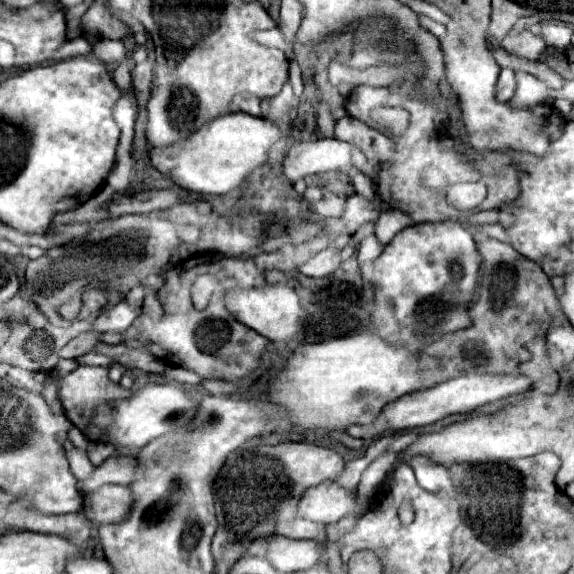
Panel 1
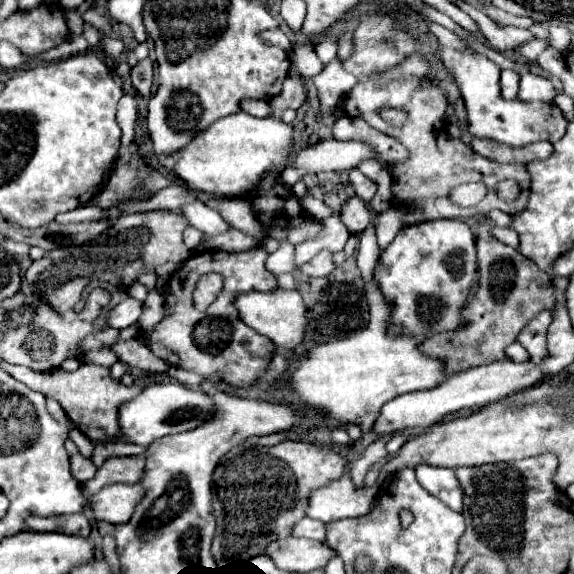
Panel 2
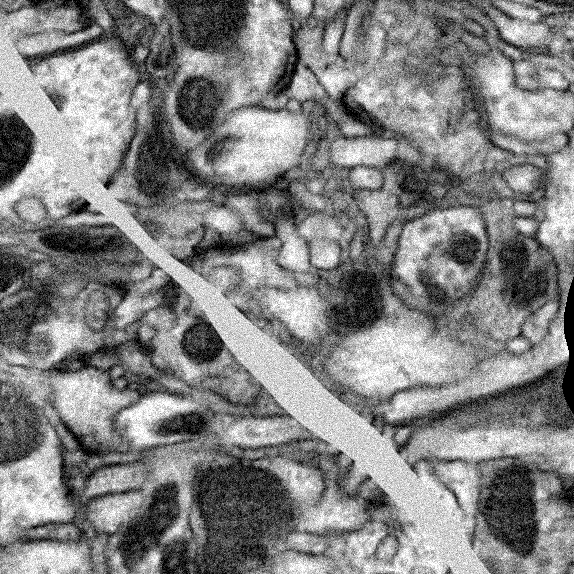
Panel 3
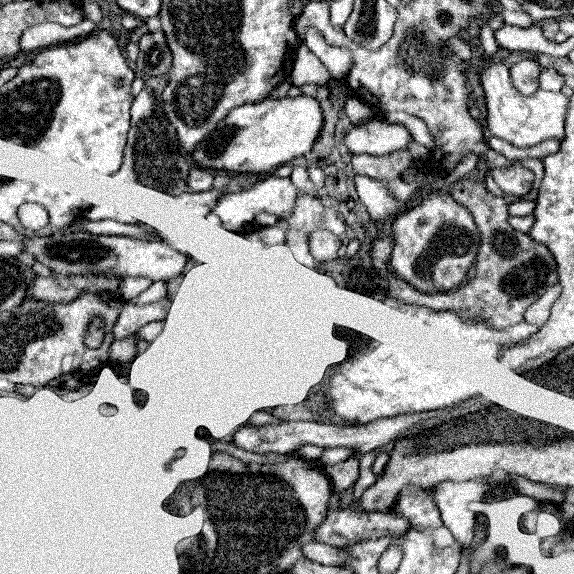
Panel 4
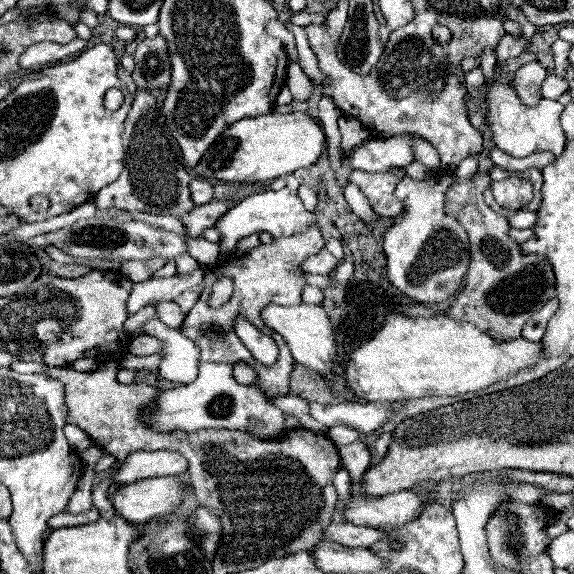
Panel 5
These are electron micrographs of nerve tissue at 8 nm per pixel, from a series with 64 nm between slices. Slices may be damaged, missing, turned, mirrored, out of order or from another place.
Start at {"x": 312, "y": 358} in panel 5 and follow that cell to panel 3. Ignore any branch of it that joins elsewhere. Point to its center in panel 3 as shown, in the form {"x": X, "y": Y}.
{"x": 303, "y": 312}

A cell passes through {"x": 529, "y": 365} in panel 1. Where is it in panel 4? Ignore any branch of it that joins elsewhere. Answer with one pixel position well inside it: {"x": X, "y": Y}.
{"x": 538, "y": 314}

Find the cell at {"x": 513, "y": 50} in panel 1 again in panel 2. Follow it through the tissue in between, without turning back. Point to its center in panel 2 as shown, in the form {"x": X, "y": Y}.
{"x": 532, "y": 50}

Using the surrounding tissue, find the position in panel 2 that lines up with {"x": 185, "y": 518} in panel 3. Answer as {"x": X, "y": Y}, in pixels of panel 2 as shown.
{"x": 200, "y": 505}

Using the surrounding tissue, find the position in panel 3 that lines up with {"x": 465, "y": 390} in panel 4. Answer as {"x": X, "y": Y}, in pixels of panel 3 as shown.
{"x": 476, "y": 370}

